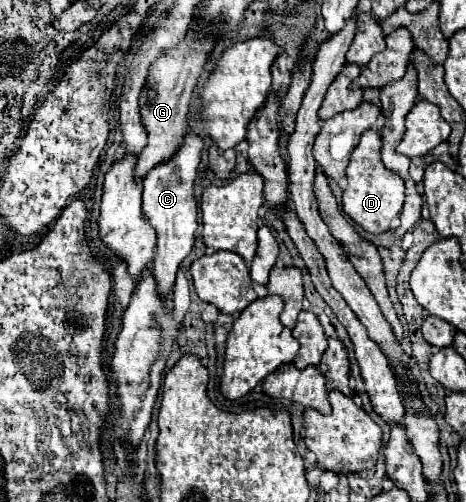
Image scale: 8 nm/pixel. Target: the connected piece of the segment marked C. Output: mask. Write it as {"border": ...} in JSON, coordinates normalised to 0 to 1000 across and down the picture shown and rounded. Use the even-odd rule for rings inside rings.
{"border":[[[403,265],[395,273],[391,297],[382,297],[382,309],[361,321],[361,329],[330,333],[318,353],[309,357],[309,392],[305,392],[305,428],[335,460],[335,504],[326,516],[326,552],[339,568],[339,588],[348,600],[365,596],[378,544],[386,536],[386,524],[403,512],[416,484],[416,460],[425,452],[421,444],[421,404],[412,388],[416,357],[421,357],[421,333],[429,325],[429,301],[433,301],[433,277],[416,265]]]}

